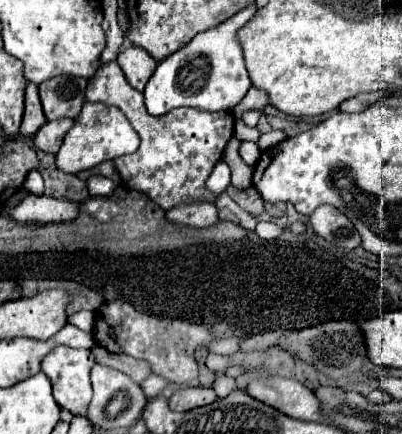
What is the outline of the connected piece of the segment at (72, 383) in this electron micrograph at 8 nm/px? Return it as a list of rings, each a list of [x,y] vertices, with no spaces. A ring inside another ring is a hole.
[[[56,345],[42,359],[42,371],[48,375],[54,399],[72,415],[84,415],[92,397],[90,369],[96,363],[90,349],[72,349]]]

